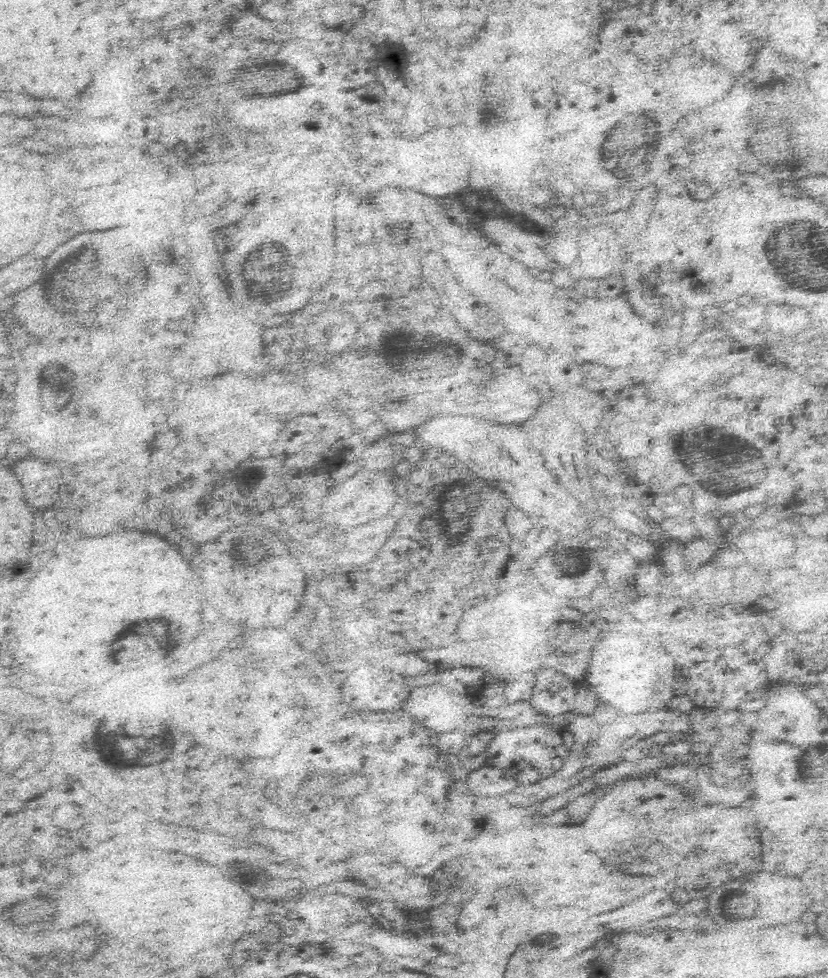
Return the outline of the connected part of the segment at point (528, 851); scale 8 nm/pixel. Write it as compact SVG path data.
M536 819L511 830L497 829L491 825L480 826L469 837L466 859L461 865L462 900L458 922L462 934L478 924L484 899L490 890L500 888L498 884L506 884L506 880L514 880L514 884L522 888L520 891L530 896L530 904L534 904L534 908L570 906L591 915L616 911L657 890L658 879L649 874L635 877L596 858L594 852L586 848L582 838L574 834L572 826L576 825L562 826L562 823L558 823L558 826L532 826L532 822L536 822Z

